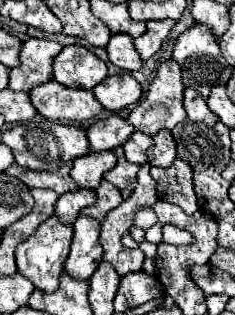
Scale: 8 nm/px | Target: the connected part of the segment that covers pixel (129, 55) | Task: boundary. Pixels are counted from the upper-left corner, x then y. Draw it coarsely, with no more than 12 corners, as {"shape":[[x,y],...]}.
{"shape":[[114,34],[106,46],[112,64],[124,70],[140,70],[128,34]]}

